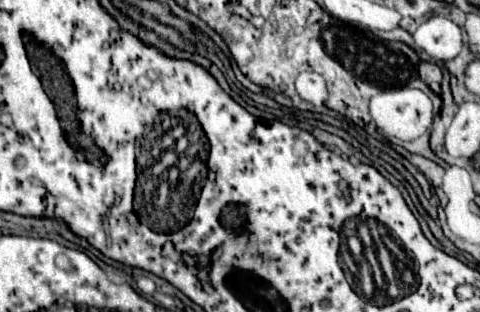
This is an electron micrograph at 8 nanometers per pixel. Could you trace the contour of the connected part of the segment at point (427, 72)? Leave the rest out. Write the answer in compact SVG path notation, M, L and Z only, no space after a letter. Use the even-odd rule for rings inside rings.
M422 62L420 64L420 78L428 84L428 86L436 86L436 84L440 84L440 80L442 80L442 70L440 70L440 66L436 64L436 62Z

